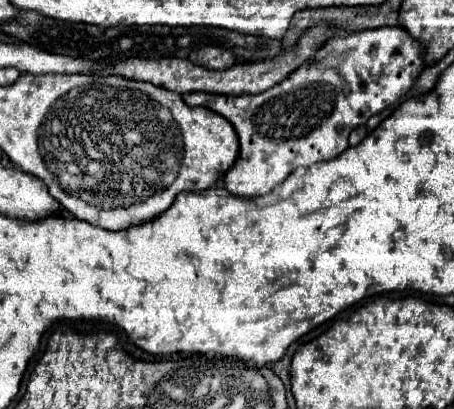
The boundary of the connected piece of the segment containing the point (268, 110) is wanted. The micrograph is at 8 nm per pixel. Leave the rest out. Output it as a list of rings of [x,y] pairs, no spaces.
[[[387,26],[377,30],[339,34],[331,38],[321,48],[321,56],[297,68],[281,84],[251,96],[247,108],[237,108],[233,104],[235,98],[227,94],[189,92],[183,98],[189,106],[207,106],[209,110],[227,118],[239,136],[239,156],[225,174],[225,188],[237,196],[263,196],[271,192],[279,182],[283,182],[295,168],[331,160],[339,156],[345,148],[349,148],[347,138],[351,128],[363,126],[371,116],[399,102],[417,82],[425,66],[425,48],[421,46],[421,42],[409,36],[403,26]]]

